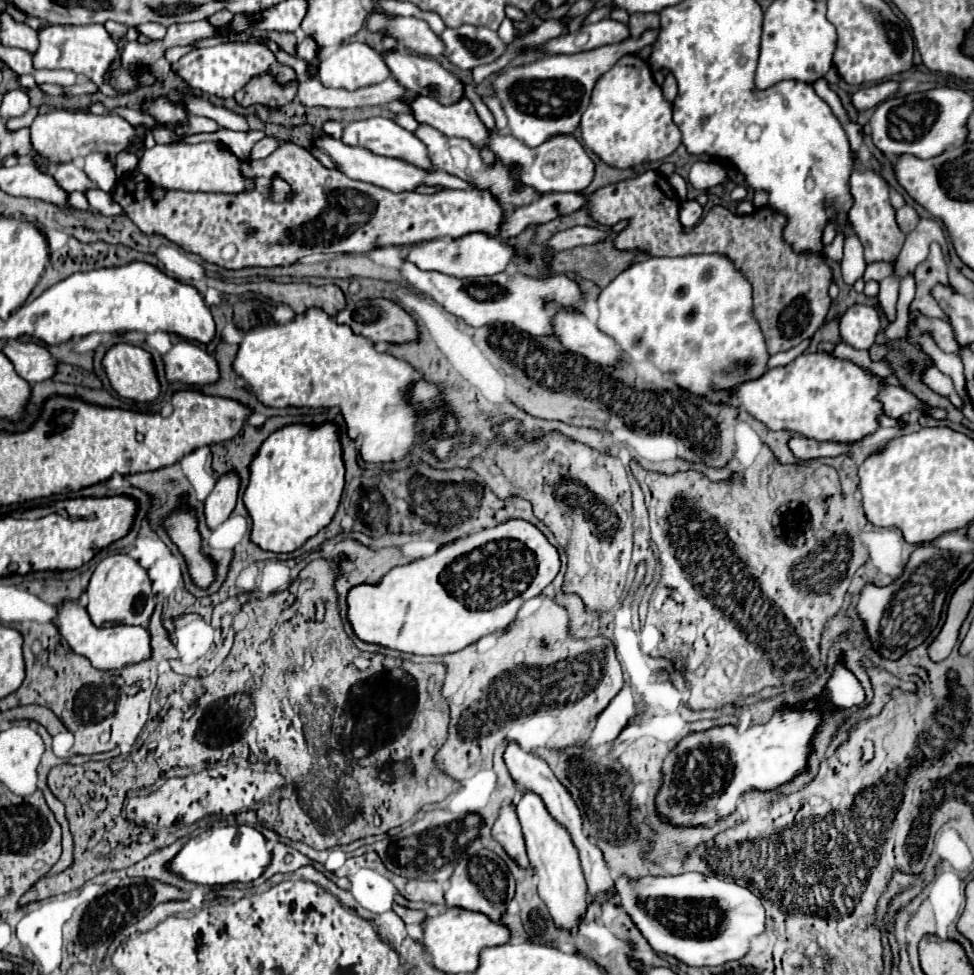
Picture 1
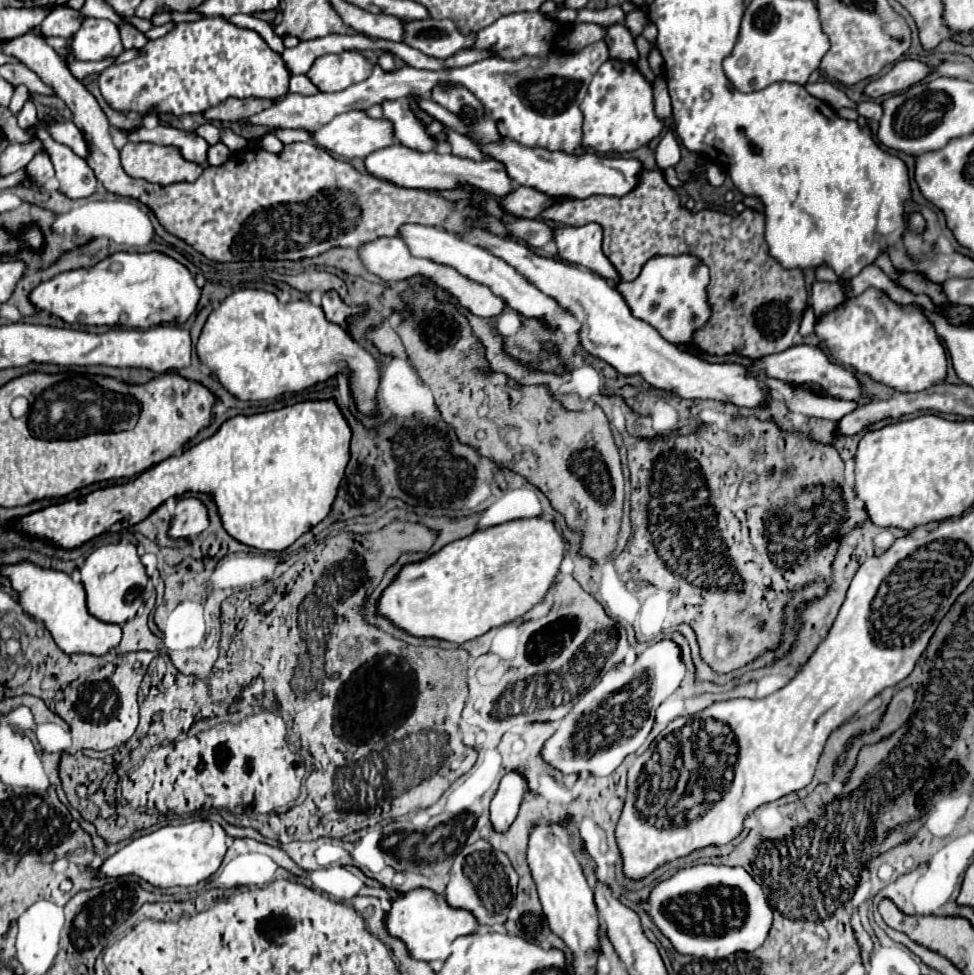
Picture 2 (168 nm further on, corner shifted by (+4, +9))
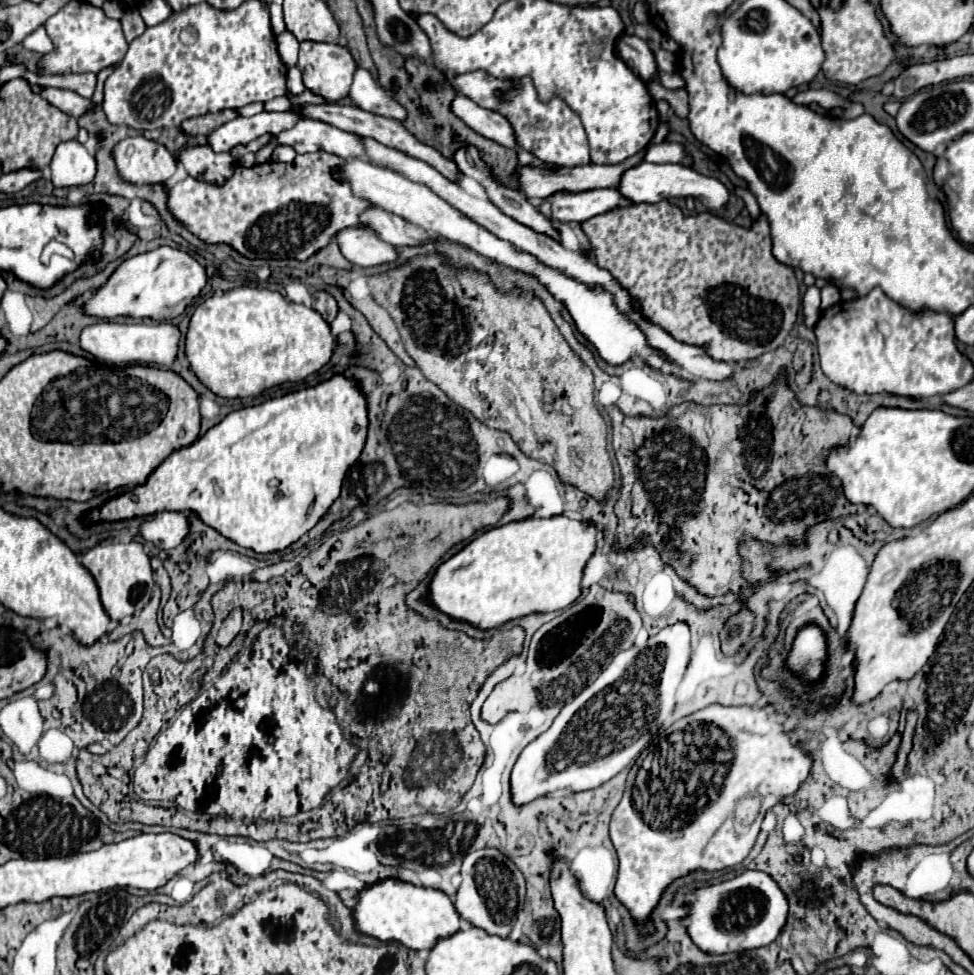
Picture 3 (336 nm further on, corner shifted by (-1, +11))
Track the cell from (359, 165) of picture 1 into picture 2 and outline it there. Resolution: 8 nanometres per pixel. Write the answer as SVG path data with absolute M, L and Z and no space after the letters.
M392 144L388 148L382 148L378 152L372 152L364 158L364 168L368 174L376 178L384 178L396 186L404 188L422 188L422 190L454 190L458 188L458 180L462 184L470 184L470 188L482 188L482 192L492 196L506 196L514 186L512 180L506 174L506 168L496 160L482 160L474 162L468 158L460 158L454 154L442 154L442 152L414 152L402 144Z

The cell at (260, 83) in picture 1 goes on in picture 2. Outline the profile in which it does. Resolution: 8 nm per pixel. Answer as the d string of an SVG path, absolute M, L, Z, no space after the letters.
M230 98L224 100L222 104L210 108L208 112L204 112L206 118L212 120L222 120L222 122L234 122L234 120L244 120L250 118L270 106L274 106L276 100L258 100L258 98L246 98L246 100L238 100L238 98Z

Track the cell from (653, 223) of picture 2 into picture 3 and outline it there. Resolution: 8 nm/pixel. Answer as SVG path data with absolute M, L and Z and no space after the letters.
M663 200L657 204L633 204L595 216L583 222L583 232L591 242L597 266L609 270L629 290L653 324L673 334L679 342L701 346L713 360L741 362L759 358L779 348L797 320L801 304L799 284L793 268L773 256L765 216L747 230L709 212L683 216L677 206Z

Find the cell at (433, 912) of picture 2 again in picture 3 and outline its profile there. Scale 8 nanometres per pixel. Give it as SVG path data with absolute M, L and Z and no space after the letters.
M385 878L365 886L351 906L355 930L381 942L397 940L411 950L431 950L439 938L447 938L461 928L461 918L449 896L435 888L421 888L399 878Z

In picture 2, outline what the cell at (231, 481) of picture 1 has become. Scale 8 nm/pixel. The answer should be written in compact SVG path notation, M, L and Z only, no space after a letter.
M190 496L178 502L176 520L170 524L170 536L196 538L210 524L208 508L198 496Z

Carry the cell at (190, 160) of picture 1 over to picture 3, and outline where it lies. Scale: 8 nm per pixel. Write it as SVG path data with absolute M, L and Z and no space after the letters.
M145 136L121 140L113 148L117 174L131 184L161 184L175 174L177 160L169 150Z

